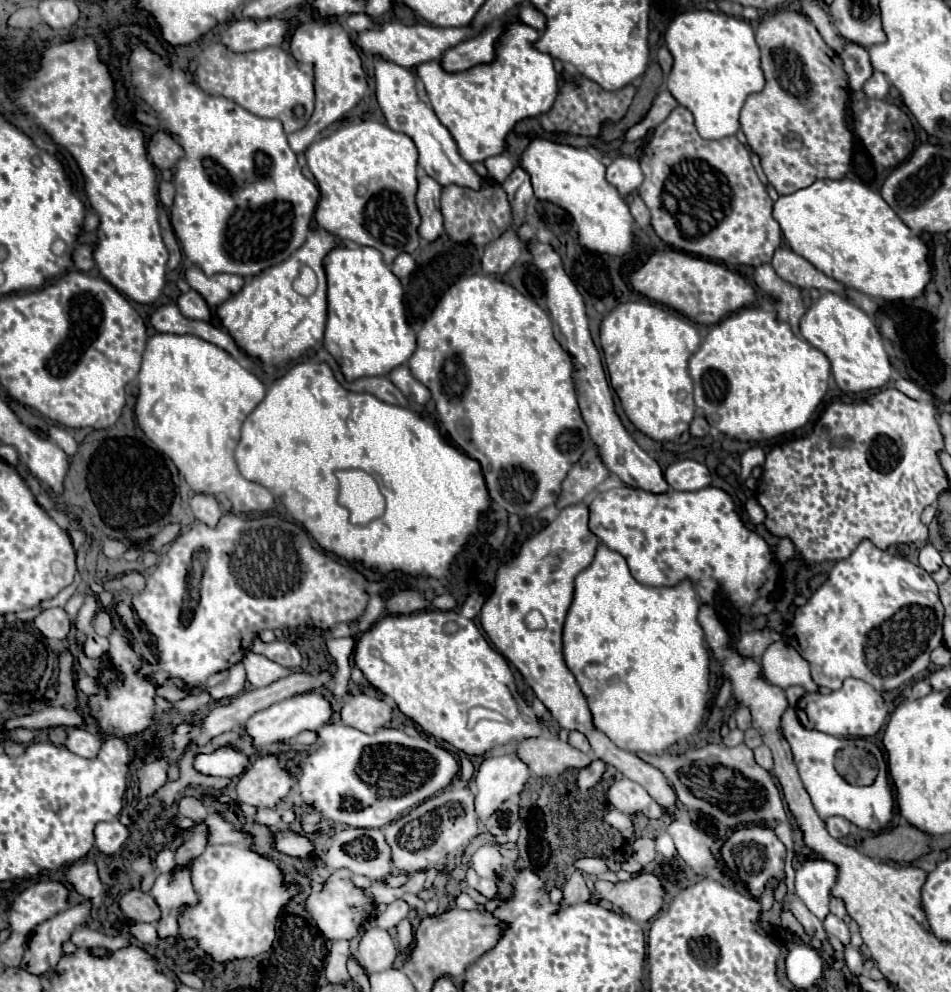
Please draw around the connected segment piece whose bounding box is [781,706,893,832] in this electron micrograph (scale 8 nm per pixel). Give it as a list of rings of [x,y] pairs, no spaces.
[[[789,706],[783,712],[781,730],[783,730],[783,738],[791,746],[793,762],[799,770],[801,782],[803,782],[805,790],[809,792],[817,814],[823,820],[829,816],[843,816],[849,822],[853,822],[855,826],[859,826],[863,830],[871,830],[871,832],[879,832],[883,826],[889,824],[889,820],[893,818],[893,794],[891,794],[891,786],[889,786],[888,764],[878,746],[869,744],[869,752],[877,758],[877,768],[879,768],[877,778],[869,786],[853,786],[835,770],[835,754],[839,748],[843,748],[855,740],[837,738],[831,734],[823,734],[819,730],[807,730],[795,714],[795,706]]]

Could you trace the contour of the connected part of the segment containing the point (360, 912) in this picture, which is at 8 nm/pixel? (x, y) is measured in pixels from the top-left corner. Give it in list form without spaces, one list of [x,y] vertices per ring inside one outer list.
[[[335,870],[331,874],[331,878],[325,884],[323,892],[315,892],[307,898],[307,910],[311,912],[311,916],[315,918],[319,930],[331,938],[331,940],[351,940],[359,926],[369,918],[369,910],[371,910],[371,900],[365,896],[365,892],[361,888],[357,888],[351,880],[349,880],[351,872],[349,870]]]

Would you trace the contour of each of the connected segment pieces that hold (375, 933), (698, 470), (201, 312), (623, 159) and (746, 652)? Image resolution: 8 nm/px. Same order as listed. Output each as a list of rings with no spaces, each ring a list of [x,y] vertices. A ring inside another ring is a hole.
[[[373,928],[361,938],[357,956],[359,956],[359,962],[369,972],[381,972],[381,970],[387,970],[393,966],[397,948],[395,948],[395,942],[387,930]]]
[[[679,460],[665,470],[665,480],[671,490],[695,492],[711,484],[711,474],[705,464],[695,460]]]
[[[189,290],[189,292],[181,294],[181,296],[177,298],[177,306],[179,306],[181,314],[187,316],[187,318],[205,320],[205,322],[211,318],[209,306],[205,304],[205,300],[203,300],[195,290]]]
[[[617,156],[607,166],[607,182],[619,190],[619,196],[635,192],[643,182],[643,172],[637,160],[629,156]]]
[[[763,628],[763,630],[753,630],[753,632],[743,634],[737,640],[735,646],[737,646],[737,654],[739,656],[759,660],[761,654],[767,650],[767,646],[771,646],[777,640],[781,640],[781,634],[779,632],[769,630],[769,628]]]

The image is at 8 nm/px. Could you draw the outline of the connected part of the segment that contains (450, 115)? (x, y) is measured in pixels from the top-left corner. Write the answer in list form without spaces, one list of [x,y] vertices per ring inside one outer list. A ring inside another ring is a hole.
[[[509,14],[503,22],[505,30],[495,42],[493,62],[477,64],[463,72],[445,72],[439,60],[417,66],[417,76],[427,90],[433,112],[451,132],[459,154],[471,164],[501,154],[509,130],[513,130],[513,126],[523,118],[545,114],[559,88],[553,58],[533,48],[539,32],[519,22],[515,14]]]

